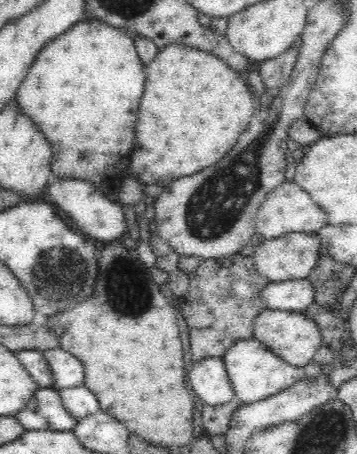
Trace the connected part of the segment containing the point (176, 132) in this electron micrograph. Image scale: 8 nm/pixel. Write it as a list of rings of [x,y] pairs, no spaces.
[[[169,45],[160,50],[155,60],[144,66],[145,92],[139,104],[139,120],[135,144],[131,152],[131,168],[145,186],[167,186],[173,180],[195,174],[221,160],[238,141],[258,109],[257,95],[236,70],[214,56],[183,45]]]

